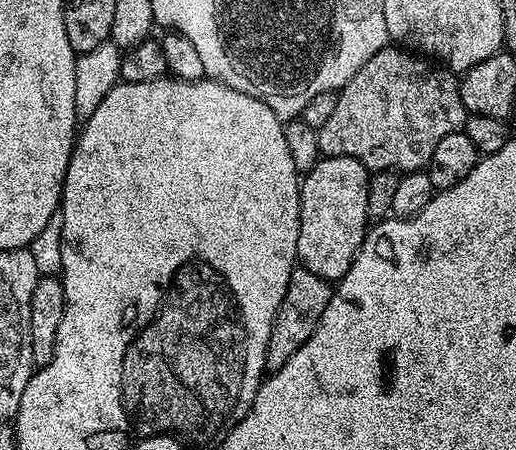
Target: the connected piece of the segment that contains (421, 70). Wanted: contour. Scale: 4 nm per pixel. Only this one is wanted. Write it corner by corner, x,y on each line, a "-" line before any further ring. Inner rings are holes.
400,46
378,50
378,54
374,54
374,58
370,58
370,62
346,82
336,97
338,106
334,106
334,115
327,120
326,126
318,129
321,153
354,158
372,174
382,171
403,174
427,169
434,146
438,146
446,134
461,131
470,115
464,109
459,79
447,67
437,66

